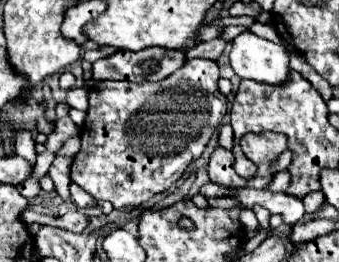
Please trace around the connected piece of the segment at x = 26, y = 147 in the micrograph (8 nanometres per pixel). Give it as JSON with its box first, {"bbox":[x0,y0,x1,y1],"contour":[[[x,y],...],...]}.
{"bbox":[17,132,37,166],"contour":[[[19,132],[17,134],[17,154],[25,160],[29,160],[33,166],[35,166],[35,158],[37,158],[37,152],[35,152],[35,142],[31,138],[29,132]]]}

